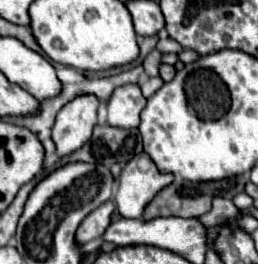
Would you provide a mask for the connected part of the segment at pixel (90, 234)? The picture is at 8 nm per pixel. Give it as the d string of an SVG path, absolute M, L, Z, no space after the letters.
M105 202L99 208L95 208L77 228L77 244L85 246L87 242L101 238L101 234L107 230L109 222L111 222L111 214L115 212L115 204L113 202Z

